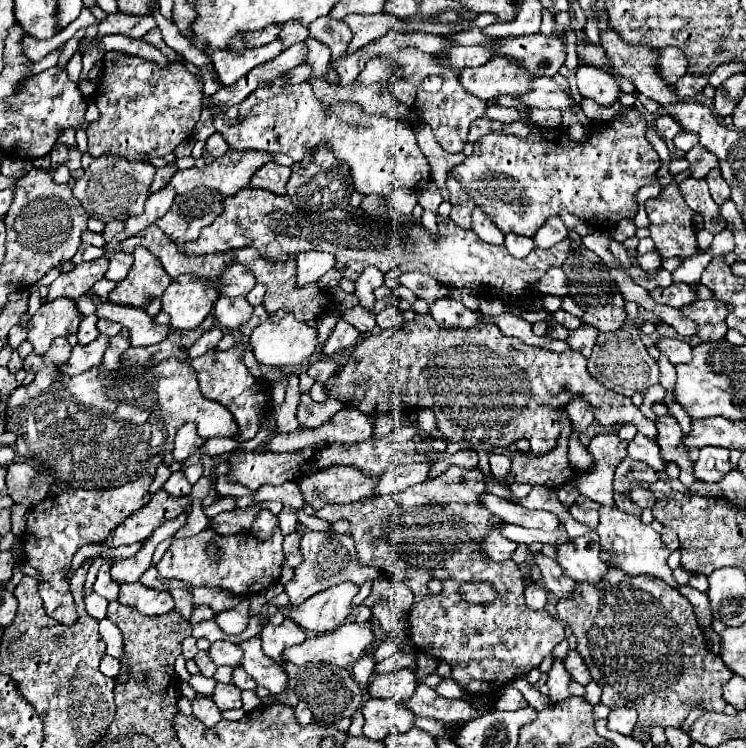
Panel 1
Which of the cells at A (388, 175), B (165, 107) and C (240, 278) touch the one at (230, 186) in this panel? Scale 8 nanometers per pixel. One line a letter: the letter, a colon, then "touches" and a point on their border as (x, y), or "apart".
A: touches (250, 149)
B: apart
C: apart

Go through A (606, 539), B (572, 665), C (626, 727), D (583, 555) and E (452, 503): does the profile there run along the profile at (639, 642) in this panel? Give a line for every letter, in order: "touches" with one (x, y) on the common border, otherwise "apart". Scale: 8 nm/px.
A: touches (643, 574)
B: touches (584, 663)
C: touches (637, 716)
D: touches (596, 582)
E: touches (561, 621)

